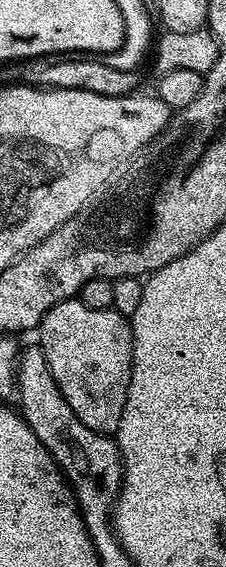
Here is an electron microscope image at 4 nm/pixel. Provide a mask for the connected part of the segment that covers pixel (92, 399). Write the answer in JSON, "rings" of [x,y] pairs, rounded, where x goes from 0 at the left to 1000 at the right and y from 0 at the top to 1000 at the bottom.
{"rings":[[[323,524],[239,538],[195,556],[168,578],[168,610],[190,619],[345,743],[438,767],[491,769],[540,743],[558,693],[584,656],[584,571],[500,545],[398,545]]]}

